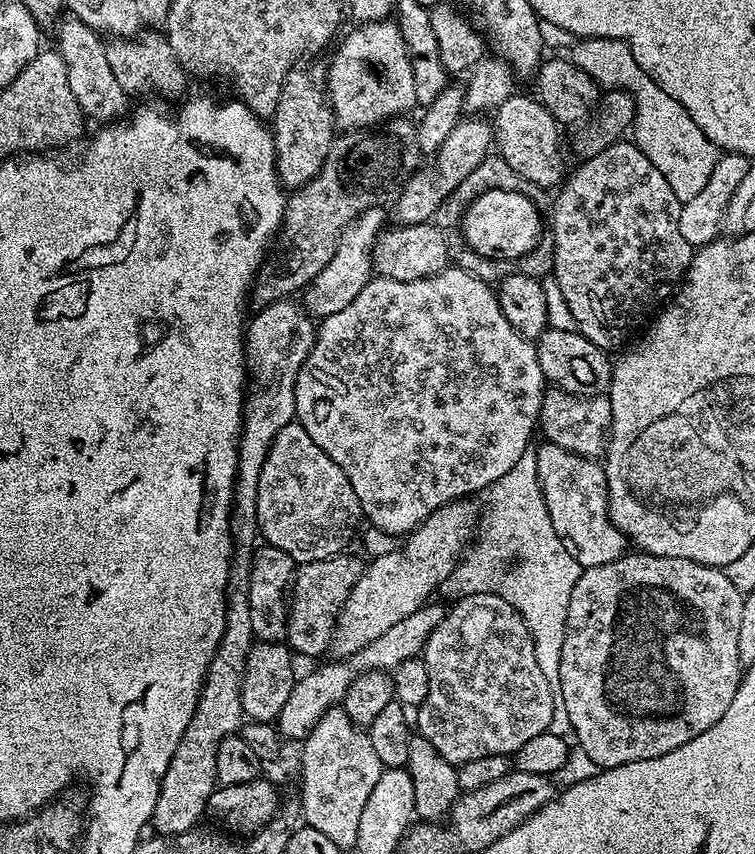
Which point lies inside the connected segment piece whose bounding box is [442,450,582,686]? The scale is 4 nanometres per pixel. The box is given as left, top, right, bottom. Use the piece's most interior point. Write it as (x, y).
(518, 555)

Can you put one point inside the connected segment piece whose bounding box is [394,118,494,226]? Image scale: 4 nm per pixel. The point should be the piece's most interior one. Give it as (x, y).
(472, 140)

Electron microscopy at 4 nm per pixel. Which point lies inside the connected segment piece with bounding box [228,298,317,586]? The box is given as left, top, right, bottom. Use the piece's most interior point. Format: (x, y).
(278, 340)

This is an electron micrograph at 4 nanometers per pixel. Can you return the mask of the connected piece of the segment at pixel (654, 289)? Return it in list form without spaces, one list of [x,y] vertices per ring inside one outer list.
[[[622,138],[617,144],[606,146],[606,150],[602,150],[602,154],[594,154],[594,158],[577,163],[575,166],[577,168],[573,172],[571,169],[567,173],[566,179],[559,185],[558,191],[551,201],[550,220],[552,220],[552,229],[550,229],[550,235],[553,238],[554,254],[551,275],[555,276],[558,287],[561,288],[562,294],[566,298],[566,306],[570,306],[570,314],[574,314],[576,331],[584,335],[595,346],[605,350],[620,347],[623,349],[629,343],[627,340],[631,338],[632,331],[640,327],[643,329],[657,315],[661,305],[671,301],[678,285],[688,272],[688,267],[692,265],[694,249],[692,244],[686,242],[686,238],[682,238],[681,232],[678,231],[680,199],[674,194],[674,190],[670,190],[670,185],[667,184],[666,178],[662,178],[661,172],[655,168],[654,162],[650,162],[650,158],[646,158],[646,154],[642,154],[642,150],[634,142]]]

